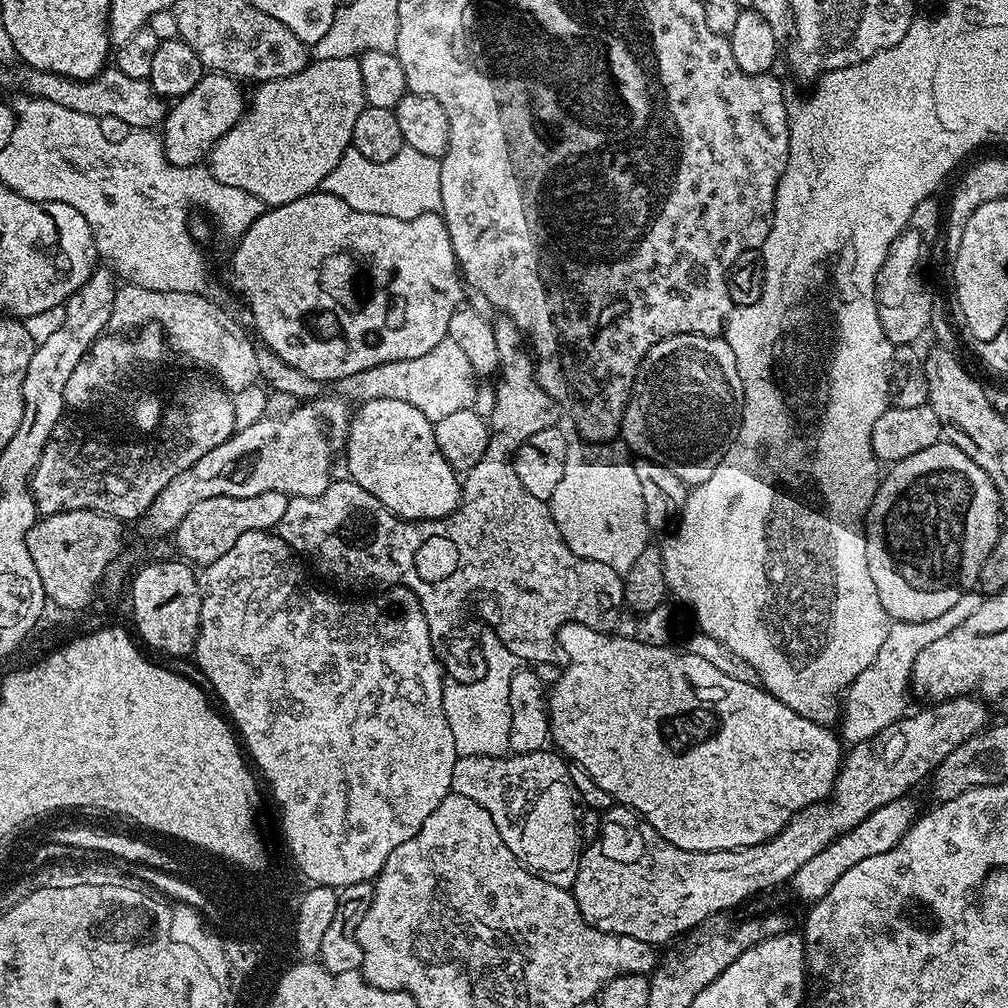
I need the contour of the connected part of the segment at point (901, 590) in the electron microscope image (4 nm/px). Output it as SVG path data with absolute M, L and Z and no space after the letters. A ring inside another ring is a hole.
M947 442L918 450L918 454L897 460L889 468L892 469L881 475L864 520L866 566L870 566L870 578L874 578L878 599L889 621L930 622L930 618L954 608L958 598L979 585L982 565L990 558L990 550L994 550L1002 531L998 490L962 450Z

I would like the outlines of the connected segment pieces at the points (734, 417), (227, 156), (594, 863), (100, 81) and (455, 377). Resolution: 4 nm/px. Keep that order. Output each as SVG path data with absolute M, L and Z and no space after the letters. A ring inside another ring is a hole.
M696 332L678 334L658 342L640 361L620 423L620 436L637 457L658 462L666 466L666 470L678 474L684 484L695 486L706 482L706 478L714 474L718 462L722 462L740 427L743 409L744 391L738 378L738 362L728 343L720 336L700 336Z
M350 57L326 58L325 60L313 59L298 74L290 74L290 78L263 81L257 88L260 89L253 96L251 93L250 103L247 105L244 117L230 131L222 134L220 141L208 153L206 157L207 167L215 180L222 182L226 186L234 186L238 190L246 190L246 194L254 194L254 198L261 200L265 206L294 202L298 198L309 196L323 185L326 174L330 174L330 170L334 170L334 166L338 166L338 162L345 159L347 152L344 151L349 151L352 135L354 134L354 122L358 122L358 114L362 114L362 110L366 106L364 103L364 86L362 84L360 61Z
M956 696L952 700L942 700L924 707L928 708L901 716L899 720L886 726L886 730L874 734L874 738L866 738L866 742L851 745L840 761L840 769L828 799L806 806L798 814L794 814L792 821L774 839L758 846L717 852L682 850L666 842L662 834L658 834L632 809L611 807L603 813L600 837L589 848L587 845L581 851L580 862L576 865L576 877L570 889L584 920L603 932L638 938L647 944L661 946L667 940L672 940L675 936L683 937L693 928L701 927L705 922L719 917L727 908L738 907L743 900L748 900L767 888L787 885L792 876L798 874L798 870L802 870L802 866L806 866L806 862L810 862L814 854L818 854L818 850L830 846L830 842L854 830L858 822L870 818L870 814L886 806L886 802L894 802L899 796L909 795L913 791L911 788L919 780L927 781L931 777L932 771L940 765L942 758L946 758L946 754L950 754L950 750L958 750L958 746L962 746L966 738L978 734L990 724L989 705L975 696Z
M114 66L105 67L94 78L89 80L71 80L62 74L43 72L37 68L25 67L23 91L30 96L41 96L44 100L58 102L66 110L78 110L78 114L87 116L122 118L132 130L152 130L163 125L166 115L166 100L152 89L147 80L130 78Z
M447 339L438 342L434 350L429 350L427 354L418 358L386 362L382 366L374 366L358 374L350 374L350 378L335 381L334 388L348 402L398 398L398 402L406 402L414 406L414 410L422 410L422 414L426 414L428 420L435 422L463 408L473 407L477 403L476 383L478 377L472 371L465 352L454 341Z

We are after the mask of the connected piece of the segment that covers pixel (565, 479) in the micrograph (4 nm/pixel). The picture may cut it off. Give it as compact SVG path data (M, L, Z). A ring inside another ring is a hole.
M573 443L566 454L568 469L562 473L562 482L558 490L554 490L550 501L552 517L574 554L590 558L594 562L603 562L615 572L625 574L634 565L638 554L650 544L649 536L652 535L652 529L646 522L638 478L634 478L634 462L623 443L579 443Z

